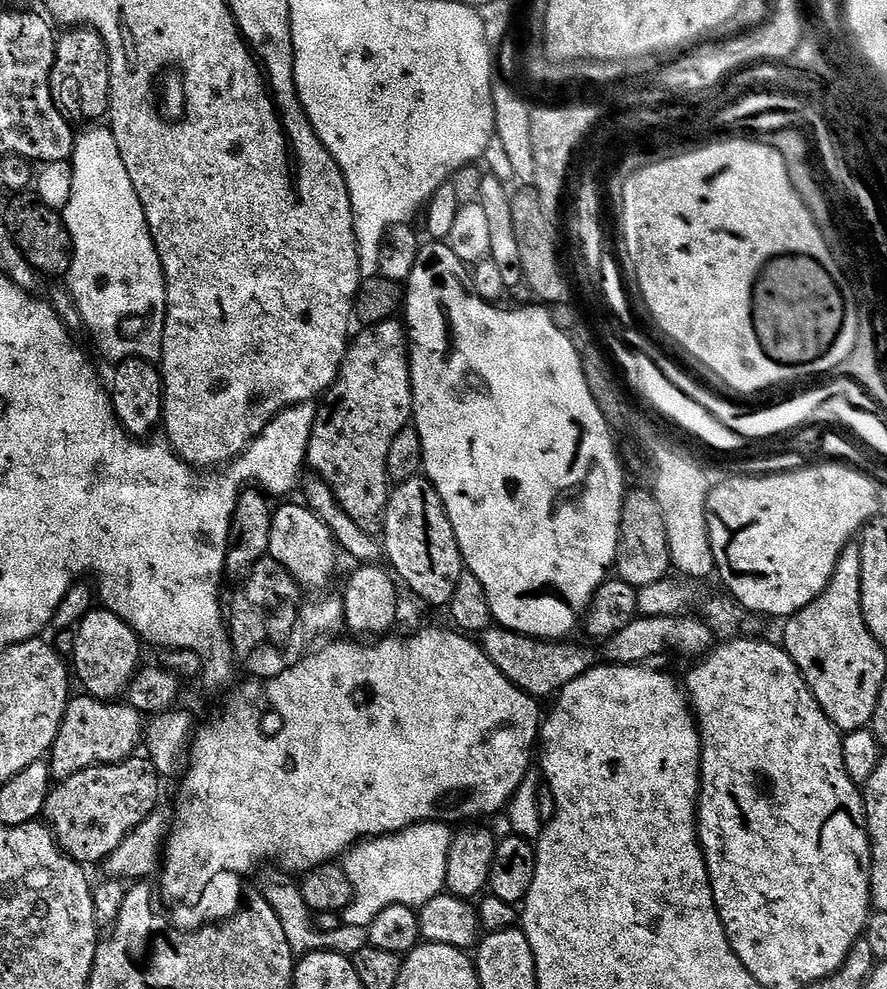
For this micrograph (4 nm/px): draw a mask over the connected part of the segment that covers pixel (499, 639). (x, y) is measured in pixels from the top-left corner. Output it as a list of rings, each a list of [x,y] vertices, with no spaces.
[[[499,626],[489,627],[482,637],[482,647],[490,662],[511,684],[529,694],[544,692],[547,688],[559,690],[578,675],[576,660],[567,643],[538,640],[534,636],[523,636]]]

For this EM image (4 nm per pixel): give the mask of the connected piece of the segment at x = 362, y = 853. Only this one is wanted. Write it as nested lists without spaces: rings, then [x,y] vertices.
[[[439,821],[420,822],[409,827],[400,836],[402,845],[392,854],[386,841],[380,838],[361,839],[352,852],[345,851],[340,867],[350,881],[353,890],[353,902],[350,911],[354,912],[354,920],[349,925],[365,925],[382,908],[392,904],[402,904],[420,910],[425,904],[445,891],[447,860],[450,852],[451,837],[433,838],[447,829],[445,823]]]

